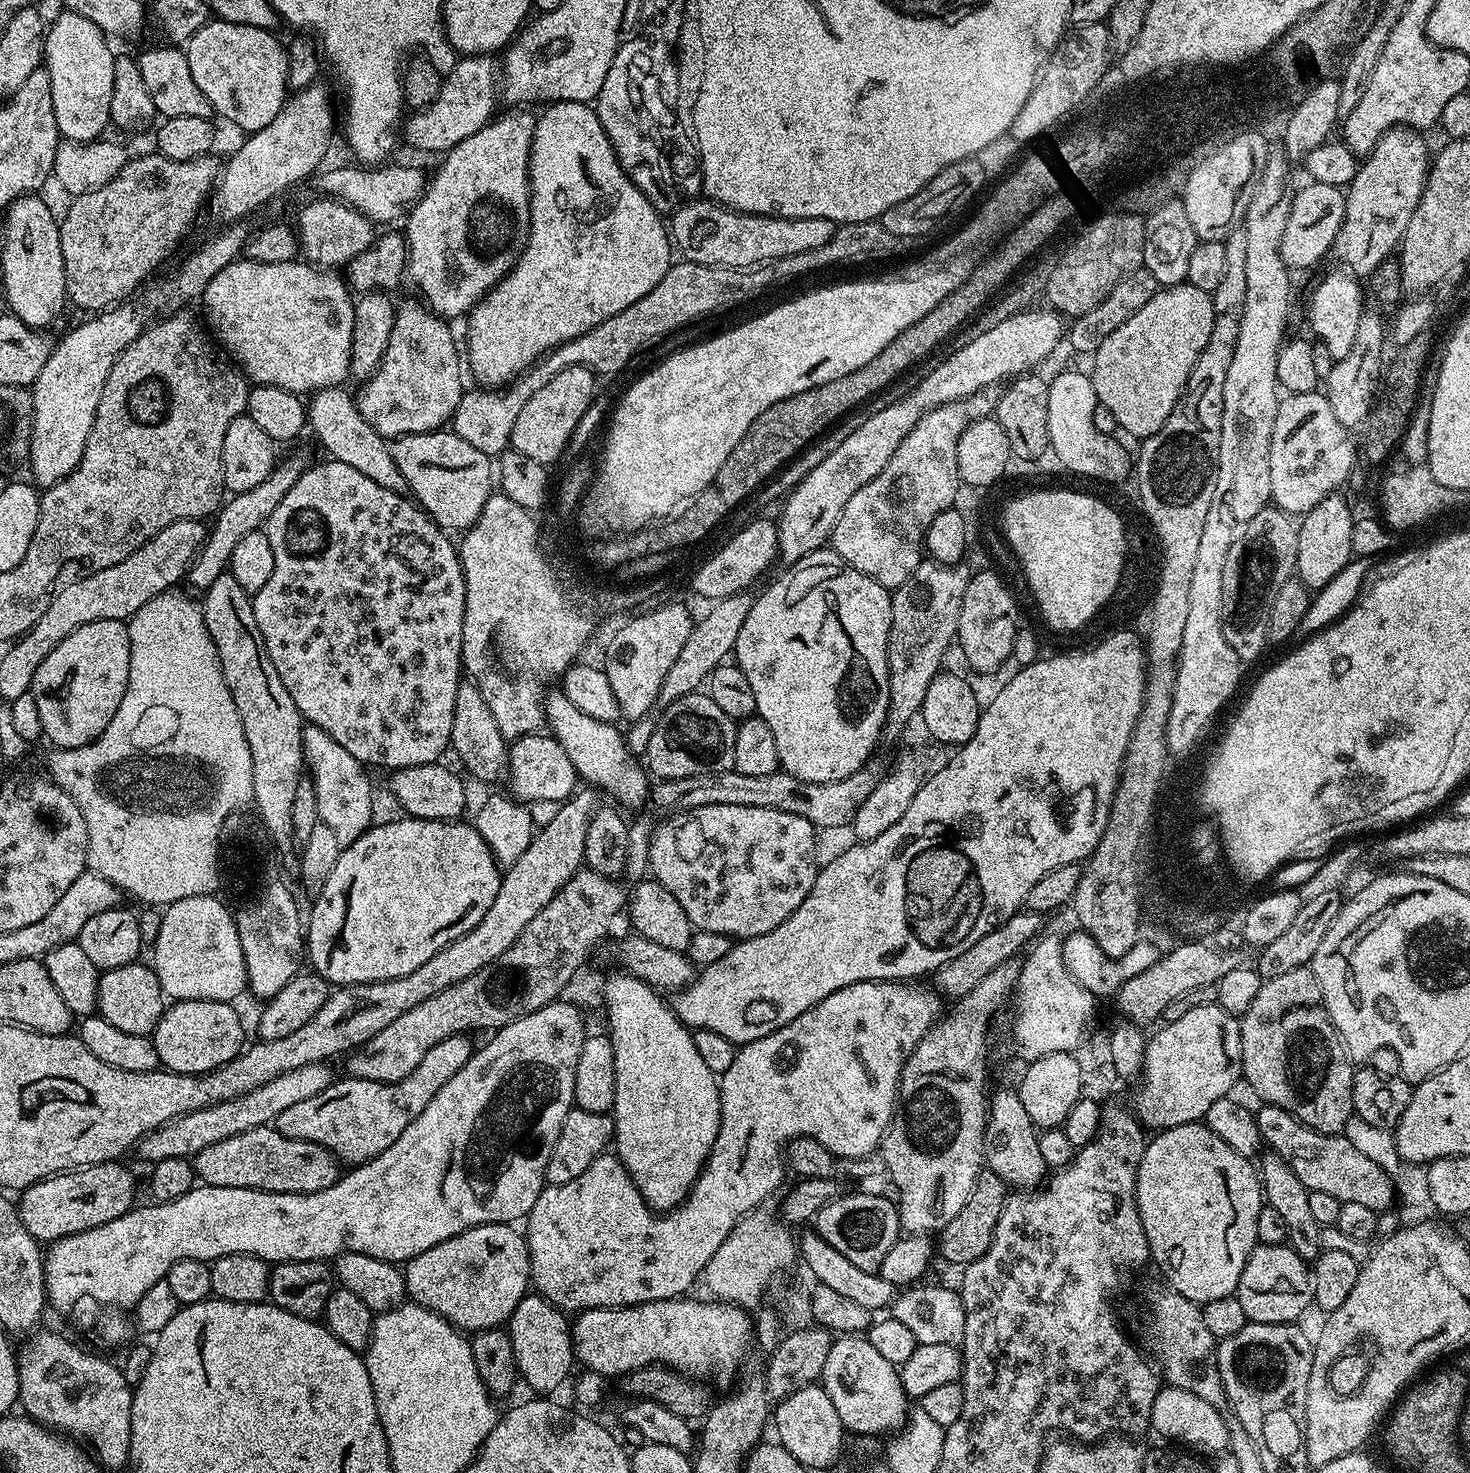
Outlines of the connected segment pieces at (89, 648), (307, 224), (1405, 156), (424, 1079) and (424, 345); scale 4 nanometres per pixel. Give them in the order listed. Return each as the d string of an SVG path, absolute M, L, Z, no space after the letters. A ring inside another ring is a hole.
M99 620L98 622L86 622L86 626L78 626L74 630L74 634L70 634L66 638L62 638L62 642L58 642L58 646L54 646L54 650L50 650L50 654L46 654L46 658L42 662L42 666L38 666L38 670L32 679L32 687L30 689L34 702L38 702L38 714L42 718L42 726L44 727L44 736L52 739L57 749L77 748L78 746L86 746L92 744L102 734L102 730L106 730L106 726L110 726L110 718L114 718L114 714L118 714L118 706L122 706L122 694L126 694L126 682L130 678L130 634L128 633L127 623L123 620Z
M320 198L312 200L294 219L294 228L298 233L298 248L305 261L325 270L336 270L346 266L358 254L366 251L374 239L373 221L367 220L360 212L341 200Z
M1407 126L1390 129L1357 167L1356 177L1347 185L1344 221L1330 252L1357 277L1371 277L1391 257L1388 255L1399 249L1406 226L1410 226L1410 214L1414 214L1422 198L1430 171L1428 144L1420 136L1423 135L1417 129Z
M459 1034L438 1042L438 1046L430 1046L430 1050L426 1050L426 1058L418 1062L416 1069L406 1079L396 1084L379 1084L355 1078L337 1079L326 1090L322 1090L322 1094L314 1094L314 1098L306 1098L306 1102L294 1102L294 1106L282 1110L274 1126L283 1136L309 1140L322 1146L337 1161L344 1163L345 1160L345 1165L362 1165L382 1154L382 1150L394 1146L394 1142L398 1142L398 1134L402 1134L402 1130L406 1130L406 1126L410 1126L410 1122L418 1118L418 1114L422 1114L426 1106L430 1106L430 1098L434 1098L434 1094L438 1094L438 1090L442 1090L442 1086L446 1086L446 1082L450 1082L450 1078L454 1078L454 1074L458 1074L462 1066L466 1066L474 1051L474 1044L467 1039L470 1040L467 1035Z
M418 300L406 302L402 306L400 304L395 311L395 322L381 362L375 373L363 383L364 388L356 398L360 413L387 440L408 436L410 433L443 429L451 421L464 393L462 358L458 356L452 330L447 325L449 323Z

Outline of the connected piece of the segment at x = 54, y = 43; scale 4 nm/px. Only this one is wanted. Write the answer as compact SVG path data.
M67 10L59 13L56 21L46 28L44 42L44 59L42 67L50 78L50 94L54 98L54 118L65 141L73 144L90 144L105 135L104 127L109 127L110 94L114 94L114 62L116 56L108 45L109 37L90 18L82 18L82 14L74 14Z

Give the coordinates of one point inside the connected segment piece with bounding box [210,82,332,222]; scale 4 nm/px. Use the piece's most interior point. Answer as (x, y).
(279, 156)

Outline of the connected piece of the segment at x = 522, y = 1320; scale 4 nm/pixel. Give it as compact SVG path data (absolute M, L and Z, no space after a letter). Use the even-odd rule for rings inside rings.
M527 1294L518 1302L507 1320L506 1331L514 1346L519 1379L525 1380L536 1391L533 1393L556 1394L552 1392L563 1386L568 1375L573 1375L574 1353L569 1317L561 1309L555 1308L546 1297Z

